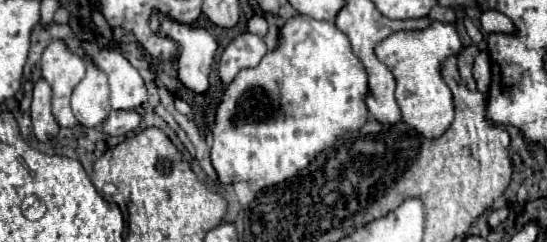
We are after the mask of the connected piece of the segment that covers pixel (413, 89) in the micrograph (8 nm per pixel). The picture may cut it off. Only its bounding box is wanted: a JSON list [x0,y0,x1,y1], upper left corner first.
[376,21,462,139]

